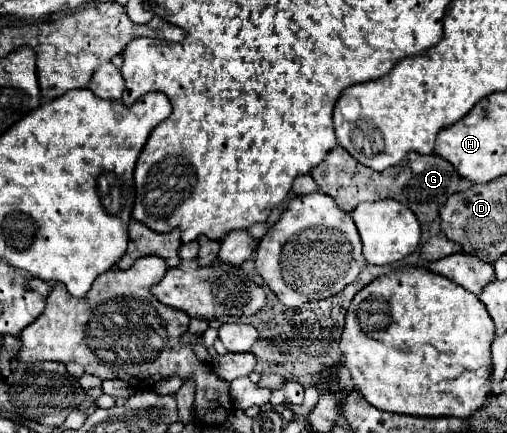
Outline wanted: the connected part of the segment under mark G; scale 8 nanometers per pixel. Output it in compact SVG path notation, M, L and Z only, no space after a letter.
M340 145L336 149L332 149L330 155L310 171L310 175L320 185L320 189L324 193L328 193L330 197L334 197L338 207L348 213L362 201L378 201L378 199L392 197L392 199L398 199L400 203L408 205L416 213L416 217L422 225L428 225L438 217L440 207L446 203L446 199L452 193L458 193L460 183L462 183L462 177L456 173L452 163L448 163L446 159L442 159L434 153L432 155L410 153L402 165L394 165L394 167L388 167L382 173L378 173L378 171L372 171L370 167L360 165Z

